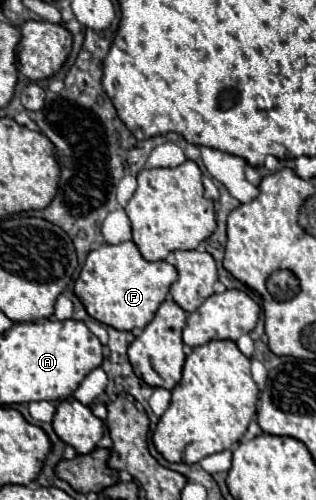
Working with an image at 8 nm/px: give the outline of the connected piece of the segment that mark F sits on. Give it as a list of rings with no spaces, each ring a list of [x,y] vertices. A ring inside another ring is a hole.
[[[124,241],[118,245],[102,245],[88,253],[74,293],[82,299],[86,311],[100,323],[120,331],[132,331],[134,327],[142,329],[152,321],[176,277],[174,265],[168,265],[166,261],[146,261],[134,241]]]

